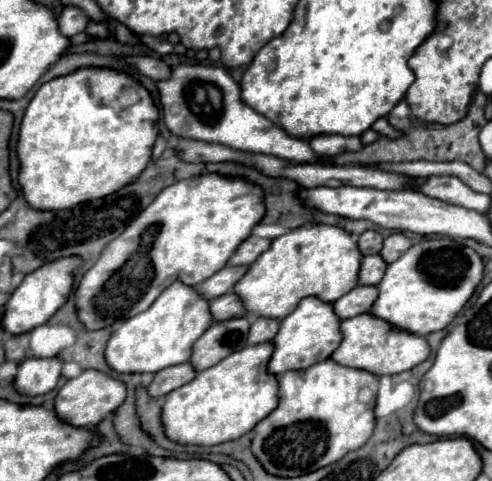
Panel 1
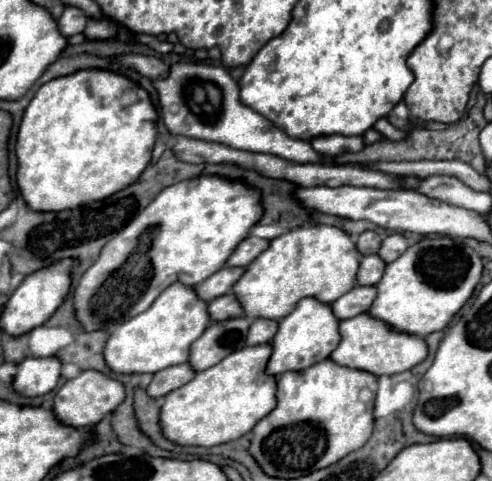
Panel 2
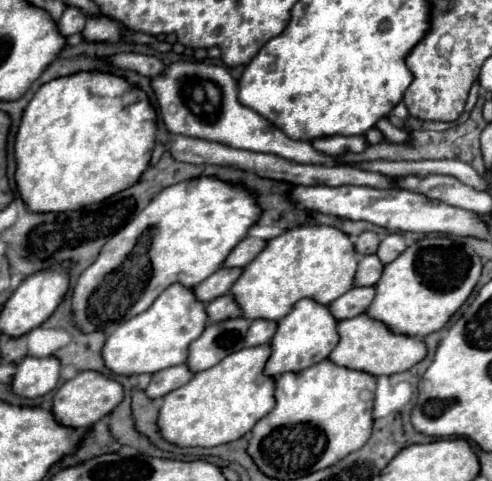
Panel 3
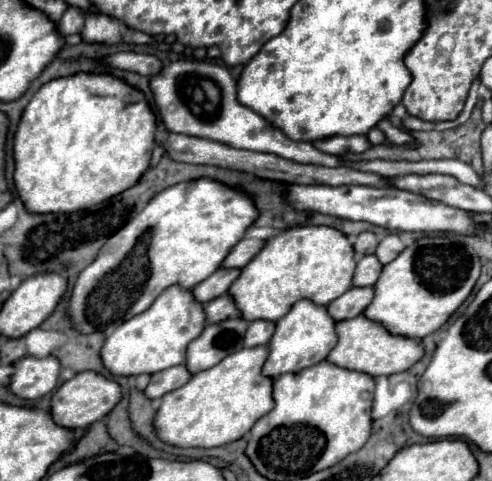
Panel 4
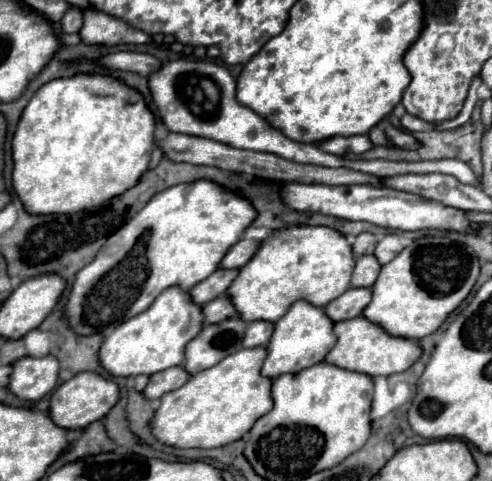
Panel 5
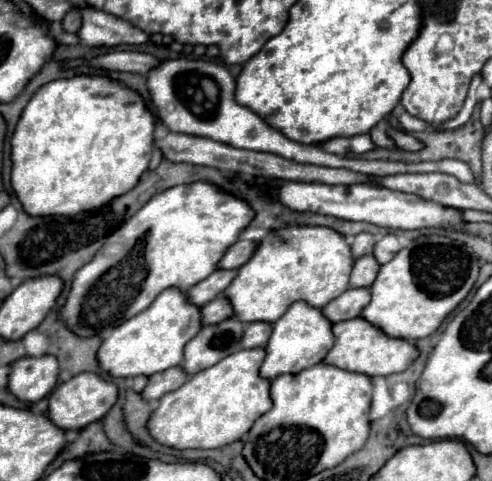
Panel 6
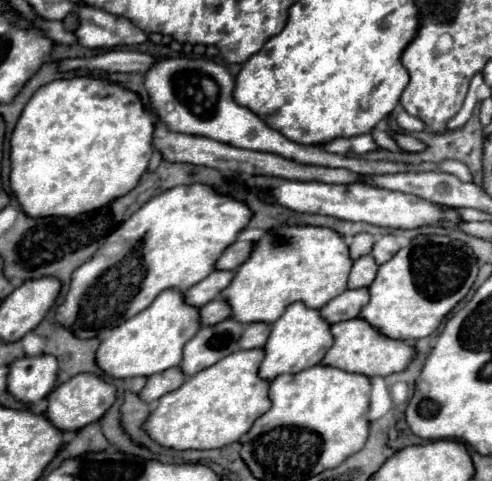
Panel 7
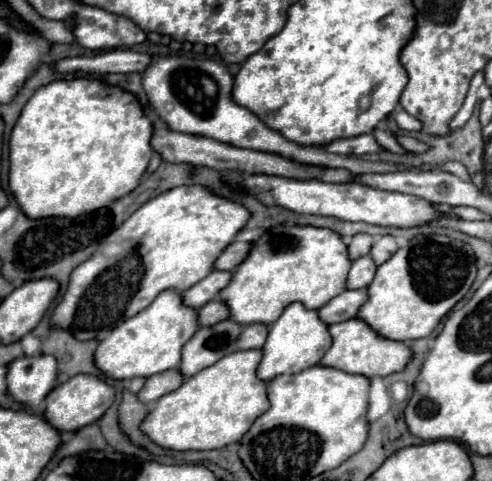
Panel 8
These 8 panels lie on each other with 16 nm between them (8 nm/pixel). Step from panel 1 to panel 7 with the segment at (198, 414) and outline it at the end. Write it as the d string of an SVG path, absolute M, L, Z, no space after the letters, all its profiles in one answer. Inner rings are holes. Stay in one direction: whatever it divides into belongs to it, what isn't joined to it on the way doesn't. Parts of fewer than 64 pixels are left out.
M260 348L238 350L238 352L222 358L214 366L206 368L204 372L190 376L188 382L184 382L178 390L168 392L158 400L158 406L154 408L154 412L150 414L150 418L144 424L146 432L158 444L176 448L176 450L190 450L190 448L192 450L210 450L210 448L222 448L226 444L238 442L248 432L248 428L254 424L254 420L260 418L264 412L268 412L268 408L272 406L268 400L268 380L260 380L260 376L256 376L256 368L260 366L260 356L264 356L264 352L260 352Z

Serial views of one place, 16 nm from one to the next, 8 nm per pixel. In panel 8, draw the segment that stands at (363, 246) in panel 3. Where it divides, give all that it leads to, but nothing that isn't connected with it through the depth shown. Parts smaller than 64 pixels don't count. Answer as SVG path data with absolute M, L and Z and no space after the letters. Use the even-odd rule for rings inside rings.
M356 234L350 240L350 244L348 244L348 256L350 256L350 260L366 256L370 252L370 248L372 248L372 242L374 242L374 238L370 234Z

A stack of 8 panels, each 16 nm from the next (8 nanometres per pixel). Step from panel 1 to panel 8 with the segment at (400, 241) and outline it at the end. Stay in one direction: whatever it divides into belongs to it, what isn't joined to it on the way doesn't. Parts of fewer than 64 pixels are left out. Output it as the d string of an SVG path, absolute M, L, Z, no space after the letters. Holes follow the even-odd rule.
M382 236L382 238L378 238L378 240L374 242L374 246L372 246L372 250L370 250L370 256L372 256L374 262L380 266L380 264L384 264L398 248L400 248L400 246L398 246L398 242L396 242L394 236Z

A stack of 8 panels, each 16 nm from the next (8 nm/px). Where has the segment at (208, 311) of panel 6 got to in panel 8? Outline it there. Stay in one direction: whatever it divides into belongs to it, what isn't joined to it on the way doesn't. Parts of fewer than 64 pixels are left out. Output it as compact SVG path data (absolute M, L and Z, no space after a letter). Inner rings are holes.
M210 300L208 304L204 304L204 308L198 308L200 326L218 324L218 322L226 320L228 316L230 316L230 308L228 308L226 302L222 302L222 300Z

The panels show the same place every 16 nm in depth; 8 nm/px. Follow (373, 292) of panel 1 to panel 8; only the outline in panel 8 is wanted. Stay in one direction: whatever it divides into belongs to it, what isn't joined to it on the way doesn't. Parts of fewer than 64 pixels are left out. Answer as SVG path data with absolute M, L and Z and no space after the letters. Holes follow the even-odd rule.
M360 288L360 290L344 290L340 296L332 298L326 306L322 306L318 310L318 314L320 314L320 318L326 324L344 322L344 320L356 318L360 306L366 304L366 300L368 300L366 288Z

